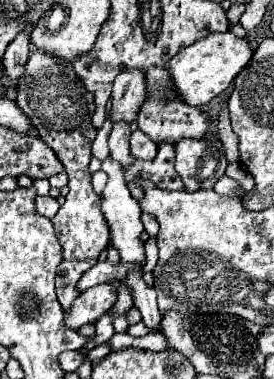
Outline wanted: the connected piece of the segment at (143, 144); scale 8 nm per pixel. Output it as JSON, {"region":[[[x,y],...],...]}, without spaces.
{"region":[[[136,130],[130,136],[130,150],[132,150],[132,156],[138,160],[152,160],[158,152],[158,146],[146,134]]]}

